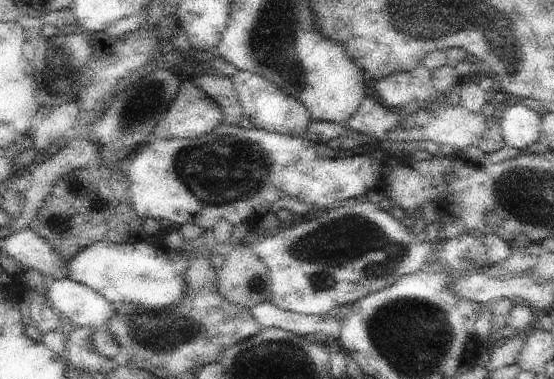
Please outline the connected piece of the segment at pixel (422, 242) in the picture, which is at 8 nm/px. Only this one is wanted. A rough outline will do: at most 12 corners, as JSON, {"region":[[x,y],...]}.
{"region":[[374,202],[249,242],[271,302],[327,315],[443,243]]}

